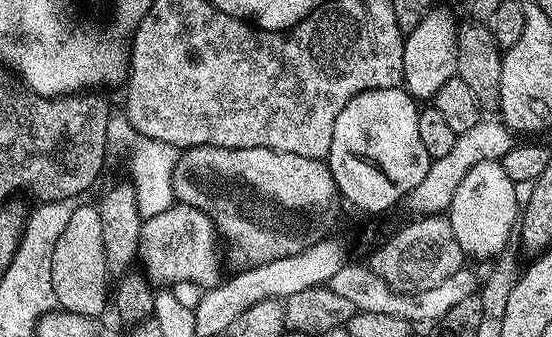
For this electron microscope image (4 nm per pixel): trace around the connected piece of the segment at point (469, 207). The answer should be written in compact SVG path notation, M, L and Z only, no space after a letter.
M485 160L471 167L447 211L452 231L468 258L495 259L508 248L507 243L512 233L514 236L521 210L517 193L517 186L507 178L499 161Z

